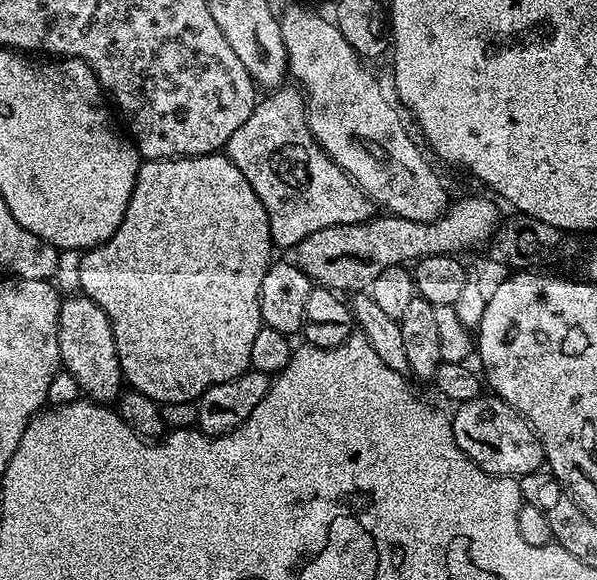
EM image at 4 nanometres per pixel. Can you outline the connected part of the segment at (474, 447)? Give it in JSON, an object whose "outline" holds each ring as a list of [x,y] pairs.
{"outline":[[[493,393],[477,395],[453,408],[450,428],[458,448],[489,475],[521,477],[543,466],[542,443],[525,415]]]}

